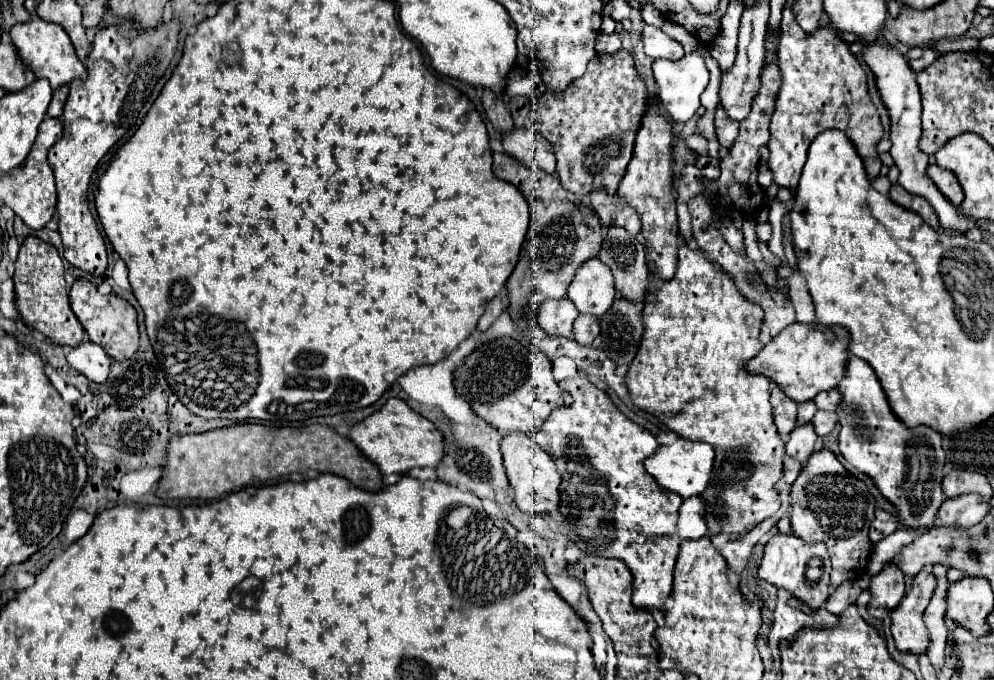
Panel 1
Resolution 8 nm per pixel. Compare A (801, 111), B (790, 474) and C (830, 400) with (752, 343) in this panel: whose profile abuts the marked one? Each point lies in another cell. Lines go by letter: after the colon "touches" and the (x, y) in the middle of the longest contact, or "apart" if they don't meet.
A: apart
B: touches (783, 465)
C: apart

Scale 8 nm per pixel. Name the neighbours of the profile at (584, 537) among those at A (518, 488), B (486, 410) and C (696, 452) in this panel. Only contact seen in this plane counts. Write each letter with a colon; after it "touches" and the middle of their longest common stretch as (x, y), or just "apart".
A: touches (554, 465)
B: touches (558, 406)
C: touches (654, 478)

